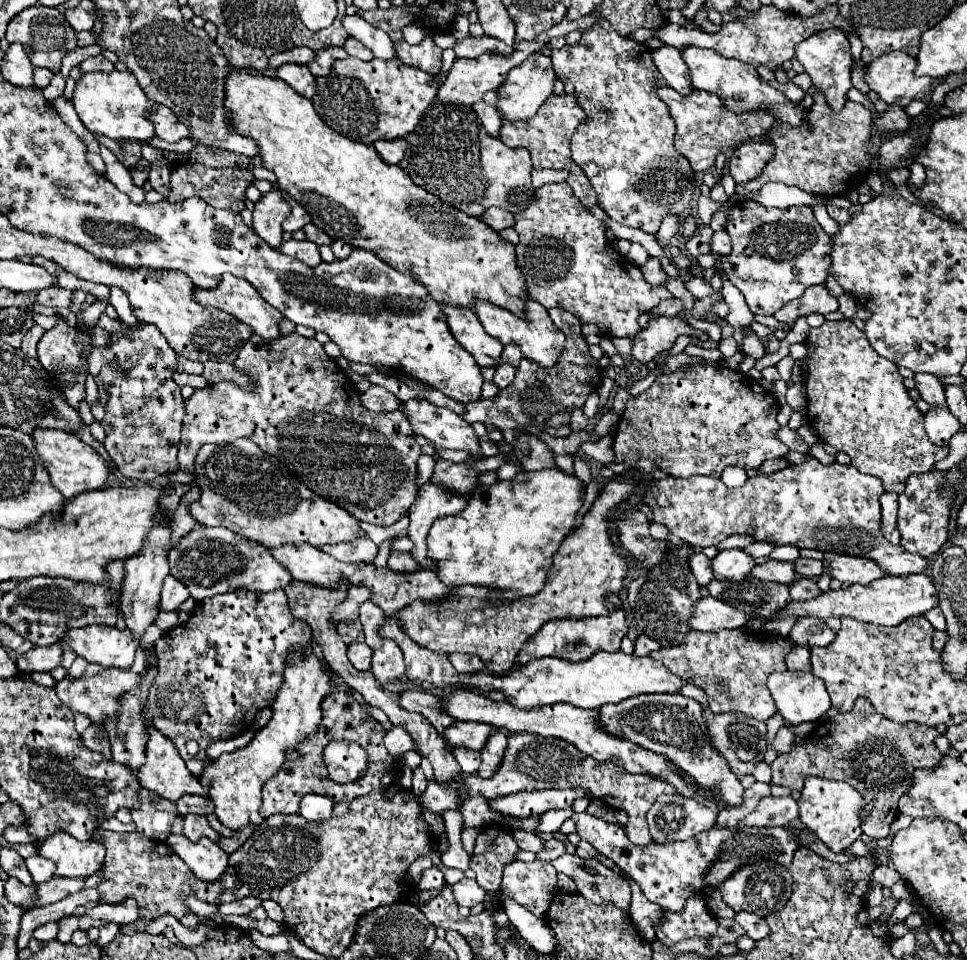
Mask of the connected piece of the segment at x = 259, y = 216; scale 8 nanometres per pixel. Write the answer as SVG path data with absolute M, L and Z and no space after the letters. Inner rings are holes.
M272 189L260 197L254 209L254 231L270 247L282 245L282 221L290 215L290 205L278 189Z

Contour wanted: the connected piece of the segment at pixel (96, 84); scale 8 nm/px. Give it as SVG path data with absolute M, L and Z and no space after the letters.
M82 73L76 81L74 99L72 99L84 127L94 135L104 135L108 139L136 139L144 141L154 137L154 125L144 117L144 113L154 105L146 99L146 93L140 89L132 73Z

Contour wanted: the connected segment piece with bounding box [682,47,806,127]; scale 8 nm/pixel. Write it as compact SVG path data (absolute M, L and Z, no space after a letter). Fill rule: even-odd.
M702 47L682 49L682 59L688 65L692 87L722 97L722 101L726 103L726 107L732 109L734 113L746 113L746 111L754 111L754 109L766 109L778 121L790 123L792 127L800 125L802 117L806 115L804 109L800 109L796 103L788 101L786 97L782 97L782 93L778 89L774 89L766 81L762 81L762 77L758 75L756 67L750 65L750 63L742 63L738 59L724 59L716 51L702 49Z

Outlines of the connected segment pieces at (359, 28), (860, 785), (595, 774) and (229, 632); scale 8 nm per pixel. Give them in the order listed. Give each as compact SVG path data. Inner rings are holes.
M346 15L342 25L348 31L348 35L356 37L360 43L364 43L374 53L374 57L378 57L378 59L394 59L396 57L394 45L390 41L388 33L370 25L366 19L362 19L358 15Z
M860 697L850 713L838 713L836 717L824 721L818 729L814 729L814 733L806 737L802 745L792 747L792 751L786 755L778 755L778 759L772 763L772 783L784 785L792 791L802 791L804 779L808 775L816 775L816 777L826 777L826 779L844 781L852 785L864 797L864 803L862 803L862 809L864 809L862 813L866 813L866 821L862 821L864 835L882 839L882 837L888 837L890 823L898 817L898 799L910 787L910 777L914 769L938 765L940 751L934 745L936 737L938 737L938 731L934 727L926 727L920 723L896 723L896 721L884 719L880 713L874 711L870 701Z
M510 733L510 749L504 755L500 769L490 779L476 775L464 775L464 785L470 797L482 793L486 799L496 799L500 795L510 795L518 791L536 791L536 789L586 789L590 797L606 801L612 809L622 809L628 813L626 835L634 845L650 845L652 837L646 825L646 813L650 805L662 793L678 793L666 781L658 781L646 775L632 775L618 767L606 767L592 757L580 753L574 745L554 739L538 737L530 733Z
M236 589L224 595L214 595L206 601L196 603L190 619L184 625L178 625L166 631L154 645L160 665L158 675L152 681L152 687L144 705L146 725L154 725L162 735L166 735L176 747L189 771L196 777L202 774L210 760L206 759L204 749L218 741L230 739L254 727L258 711L270 707L280 685L284 683L284 665L286 653L290 647L308 647L312 641L312 631L306 621L292 617L288 609L288 597L282 589L270 593L254 593L248 589ZM188 741L196 741L199 753L192 756L187 752Z

